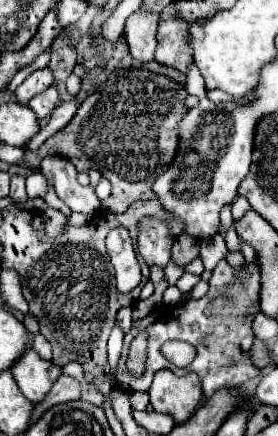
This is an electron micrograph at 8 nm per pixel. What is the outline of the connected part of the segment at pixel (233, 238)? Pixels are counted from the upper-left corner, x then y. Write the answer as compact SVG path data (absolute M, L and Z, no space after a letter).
M220 225L219 233L225 236L226 246L230 252L241 251L240 239L233 226L226 230Z

